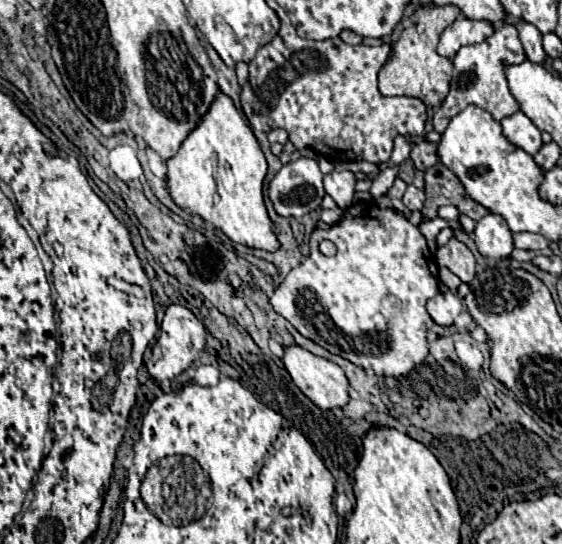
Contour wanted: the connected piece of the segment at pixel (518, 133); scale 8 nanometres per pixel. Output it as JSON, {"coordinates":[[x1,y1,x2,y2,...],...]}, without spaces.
{"coordinates":[[516,112,514,116,504,118,500,124,502,124,504,136,510,142,514,142,518,148,526,150,528,154,536,154,540,150,542,146,540,130,534,128,534,122,524,112]]}

